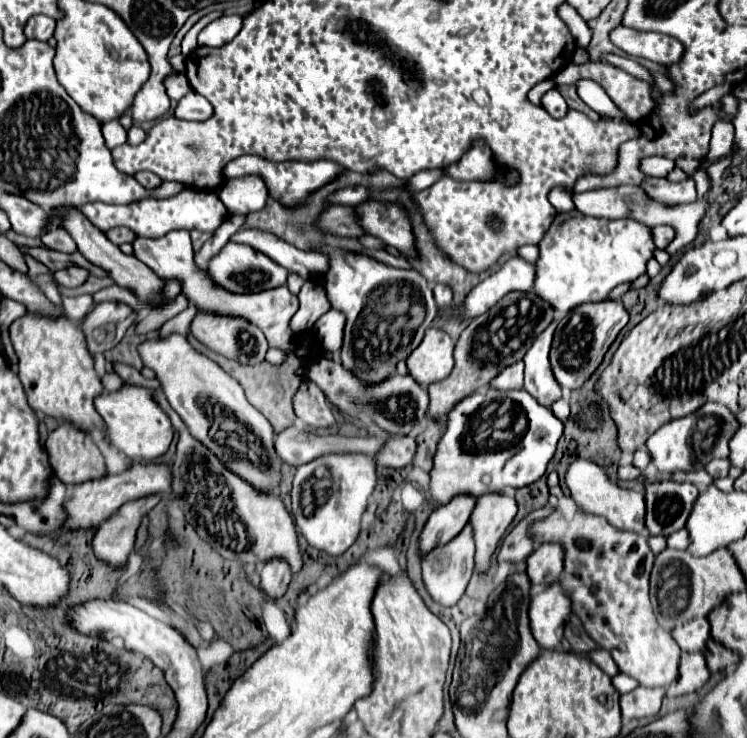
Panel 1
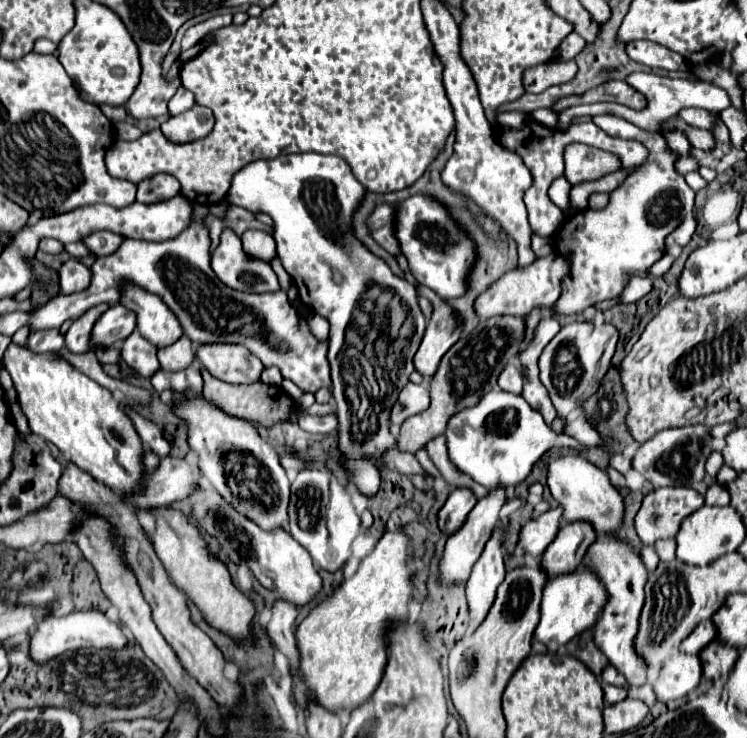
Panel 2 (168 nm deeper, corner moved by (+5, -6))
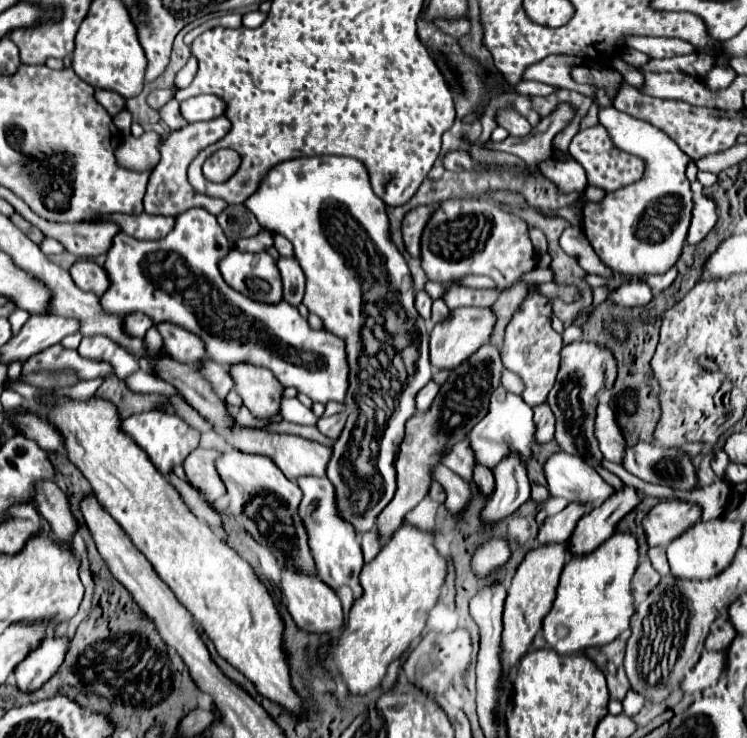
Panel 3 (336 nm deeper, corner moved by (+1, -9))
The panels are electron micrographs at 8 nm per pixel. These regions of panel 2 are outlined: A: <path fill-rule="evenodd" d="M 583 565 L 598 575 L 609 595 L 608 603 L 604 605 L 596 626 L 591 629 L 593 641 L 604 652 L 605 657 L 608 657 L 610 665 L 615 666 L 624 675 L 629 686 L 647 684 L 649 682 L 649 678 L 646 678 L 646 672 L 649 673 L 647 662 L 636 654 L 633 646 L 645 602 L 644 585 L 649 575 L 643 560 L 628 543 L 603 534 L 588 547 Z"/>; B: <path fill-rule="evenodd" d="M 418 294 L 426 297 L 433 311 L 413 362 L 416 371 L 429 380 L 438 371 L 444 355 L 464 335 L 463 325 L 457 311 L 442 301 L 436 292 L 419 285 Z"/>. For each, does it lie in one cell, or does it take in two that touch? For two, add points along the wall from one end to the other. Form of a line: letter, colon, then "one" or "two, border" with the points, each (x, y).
A: one
B: one

